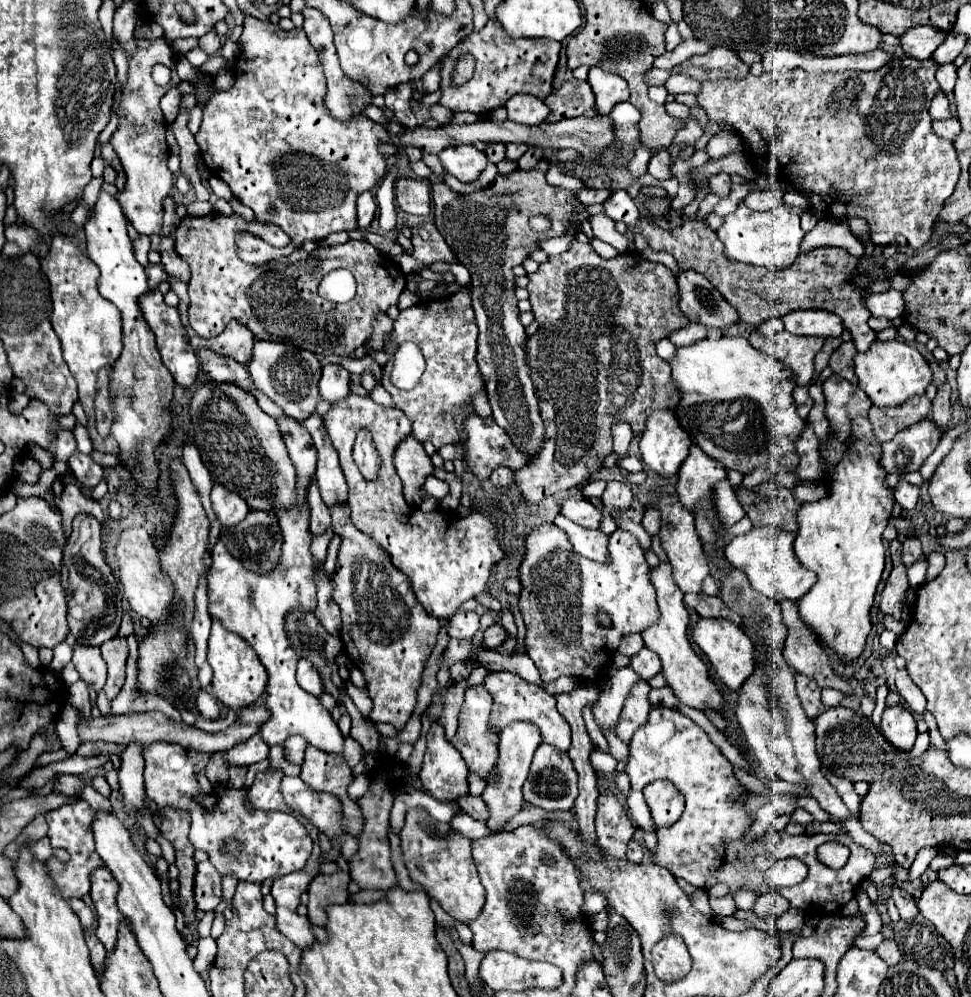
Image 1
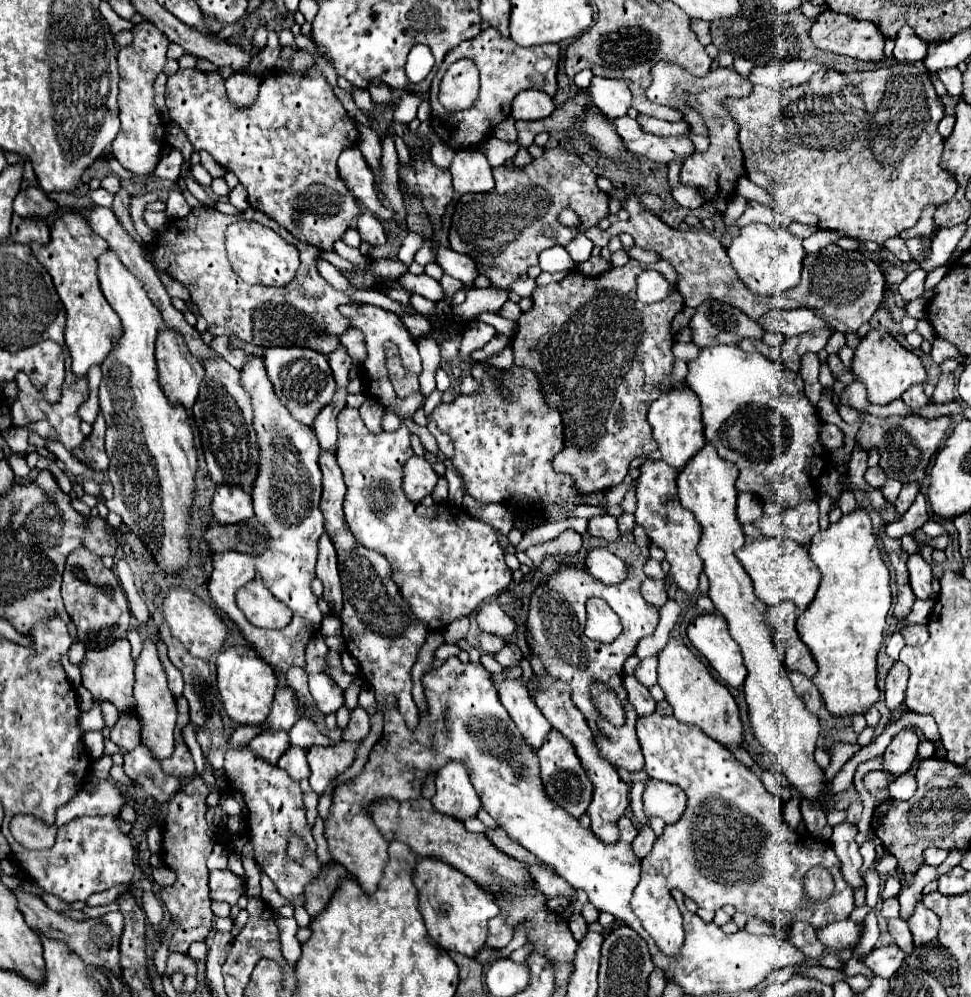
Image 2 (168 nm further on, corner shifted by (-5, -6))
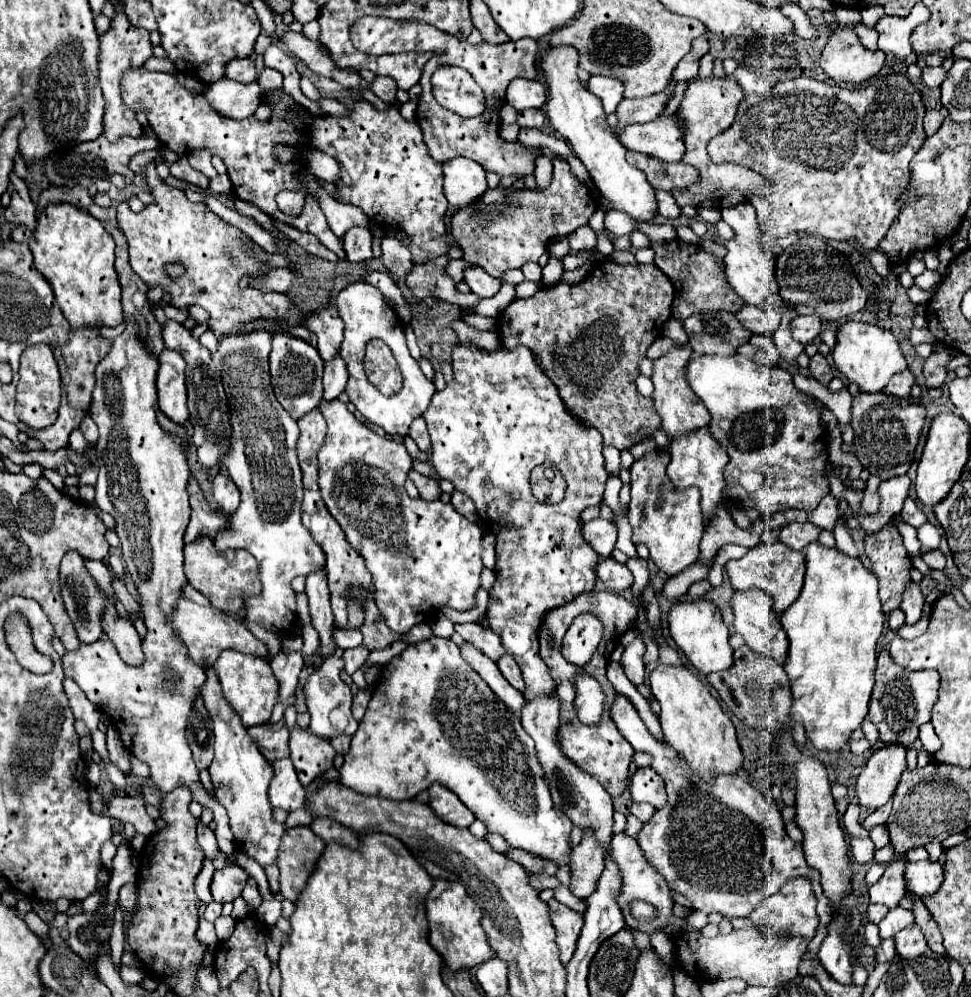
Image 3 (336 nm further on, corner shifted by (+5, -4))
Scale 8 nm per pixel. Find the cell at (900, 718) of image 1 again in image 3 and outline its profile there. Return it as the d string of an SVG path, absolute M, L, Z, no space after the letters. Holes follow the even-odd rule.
M883 745L867 759L865 767L855 779L855 795L861 807L871 811L883 807L889 797L895 793L901 773L905 771L905 747L901 745Z

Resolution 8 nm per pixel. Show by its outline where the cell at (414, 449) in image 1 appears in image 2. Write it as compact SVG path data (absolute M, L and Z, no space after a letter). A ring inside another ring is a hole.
M411 457L403 471L403 489L411 501L421 501L423 497L431 495L439 477L423 457Z

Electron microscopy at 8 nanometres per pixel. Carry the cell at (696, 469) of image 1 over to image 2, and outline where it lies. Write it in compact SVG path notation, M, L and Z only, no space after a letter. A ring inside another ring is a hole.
M707 443L681 469L677 477L679 499L681 505L689 509L703 527L697 553L703 559L705 573L709 577L709 597L715 603L715 609L727 619L731 637L743 651L743 661L747 667L743 691L749 705L751 729L757 741L775 755L775 765L801 793L803 799L819 803L823 809L833 809L835 795L829 793L825 773L813 759L815 741L819 737L819 719L805 709L803 701L793 691L783 663L783 650L775 649L771 627L763 619L767 605L755 597L753 583L735 557L735 551L741 549L745 541L741 523L737 521L737 475L739 469L735 469L735 465L731 465L729 461L723 461L717 449Z

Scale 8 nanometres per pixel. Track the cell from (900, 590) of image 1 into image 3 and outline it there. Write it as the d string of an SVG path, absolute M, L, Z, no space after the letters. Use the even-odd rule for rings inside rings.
M889 523L879 533L867 535L865 555L871 559L871 571L879 577L883 613L889 615L901 605L901 595L909 581L909 557L897 527Z

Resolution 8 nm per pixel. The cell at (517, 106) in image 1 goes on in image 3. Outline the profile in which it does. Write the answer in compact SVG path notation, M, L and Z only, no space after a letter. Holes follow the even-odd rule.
M515 79L505 95L507 103L511 107L515 107L517 111L525 111L525 109L539 109L545 99L545 87L539 81L529 81L529 79Z

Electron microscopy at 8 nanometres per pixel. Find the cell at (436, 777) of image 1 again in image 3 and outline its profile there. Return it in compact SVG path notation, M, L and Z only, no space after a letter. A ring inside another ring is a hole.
M433 783L429 787L429 807L437 817L455 827L469 827L475 821L475 815L461 803L461 799L441 783Z

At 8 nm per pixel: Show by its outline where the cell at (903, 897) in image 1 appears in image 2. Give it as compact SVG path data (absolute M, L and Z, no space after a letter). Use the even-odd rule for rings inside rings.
M917 903L917 907L915 907L911 919L907 921L907 925L913 933L915 945L927 945L939 933L939 917L933 911L929 911L927 907L923 907L921 903Z

